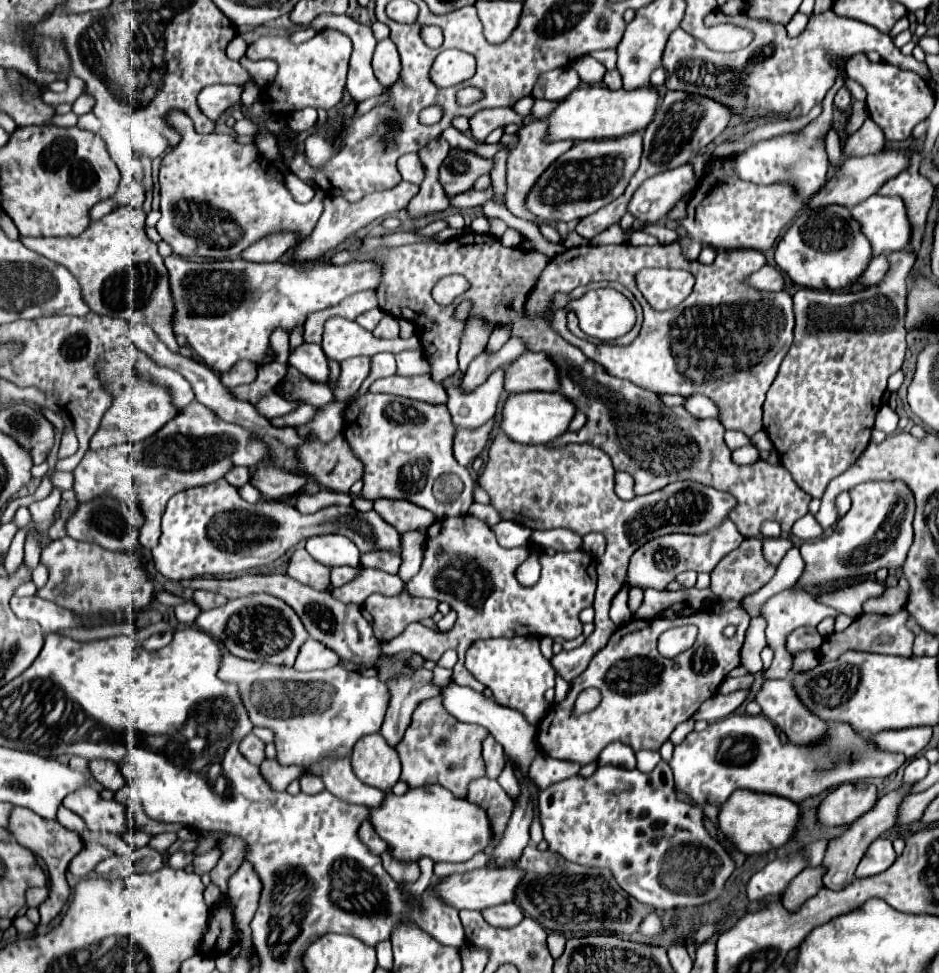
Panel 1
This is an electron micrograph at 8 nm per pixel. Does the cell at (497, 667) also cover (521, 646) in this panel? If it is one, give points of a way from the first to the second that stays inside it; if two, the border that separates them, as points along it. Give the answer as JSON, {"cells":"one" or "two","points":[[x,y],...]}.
{"cells":"one","points":[[510,653],[519,655]]}

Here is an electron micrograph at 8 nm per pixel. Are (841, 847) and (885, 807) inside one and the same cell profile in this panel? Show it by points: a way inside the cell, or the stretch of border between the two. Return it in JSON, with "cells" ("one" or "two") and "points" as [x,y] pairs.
{"cells":"one","points":[[863,825]]}

